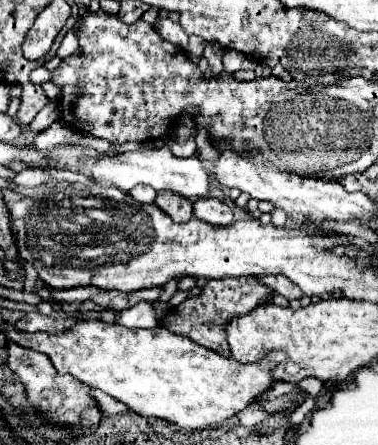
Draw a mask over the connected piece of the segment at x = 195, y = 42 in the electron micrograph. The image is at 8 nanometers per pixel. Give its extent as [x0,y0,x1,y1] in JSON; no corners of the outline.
[185,35,205,63]

